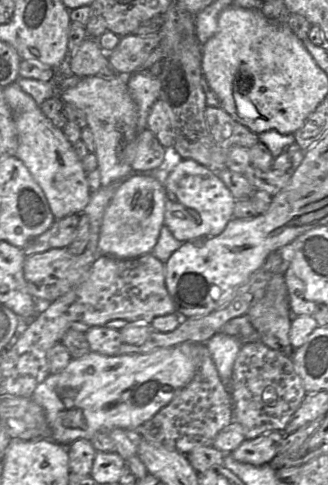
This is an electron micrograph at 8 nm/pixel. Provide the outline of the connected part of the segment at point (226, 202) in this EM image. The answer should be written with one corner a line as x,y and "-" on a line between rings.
182,159
172,169
163,187
166,194
164,226
180,242
217,236
233,218
236,200
230,190
215,171
193,160

